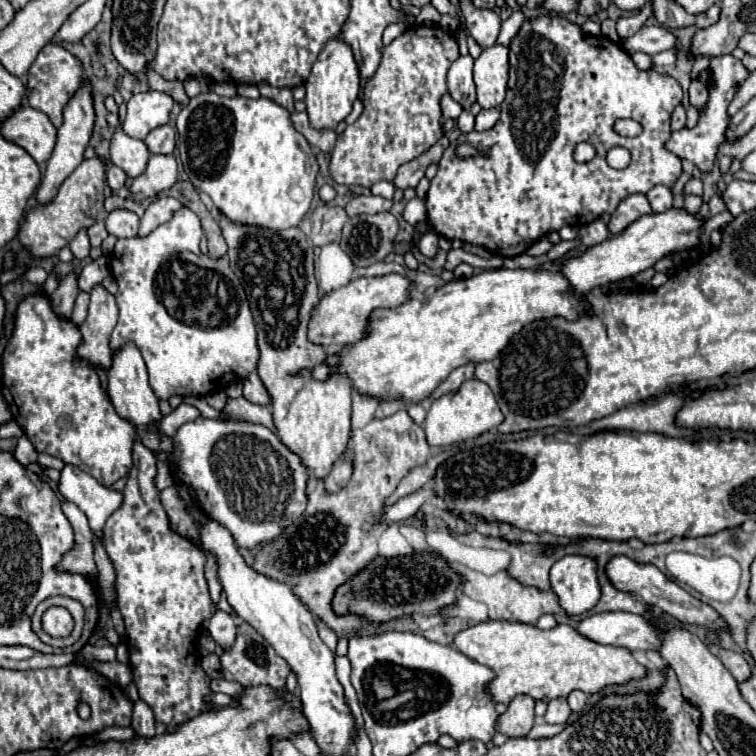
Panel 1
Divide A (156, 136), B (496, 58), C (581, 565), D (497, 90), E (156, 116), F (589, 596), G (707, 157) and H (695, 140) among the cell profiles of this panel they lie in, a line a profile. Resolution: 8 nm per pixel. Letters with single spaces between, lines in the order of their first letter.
A
B D
C F
E
G H

